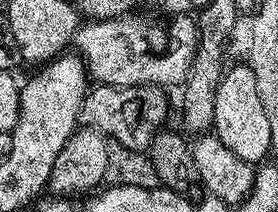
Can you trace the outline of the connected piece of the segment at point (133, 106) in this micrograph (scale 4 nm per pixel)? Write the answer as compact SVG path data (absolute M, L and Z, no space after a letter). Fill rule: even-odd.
M99 85L93 86L85 97L83 107L81 108L80 121L85 128L97 129L103 137L111 142L118 142L124 147L134 149L149 150L150 142L159 133L167 123L166 115L168 113L167 93L161 86L155 85Z

